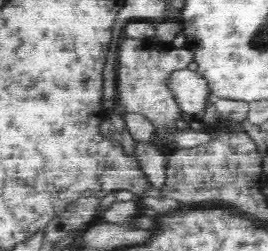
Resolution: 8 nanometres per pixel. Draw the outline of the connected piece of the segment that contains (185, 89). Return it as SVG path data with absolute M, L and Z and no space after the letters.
M188 68L173 70L167 78L167 88L175 97L177 106L188 118L205 108L209 90L205 79L197 71Z

